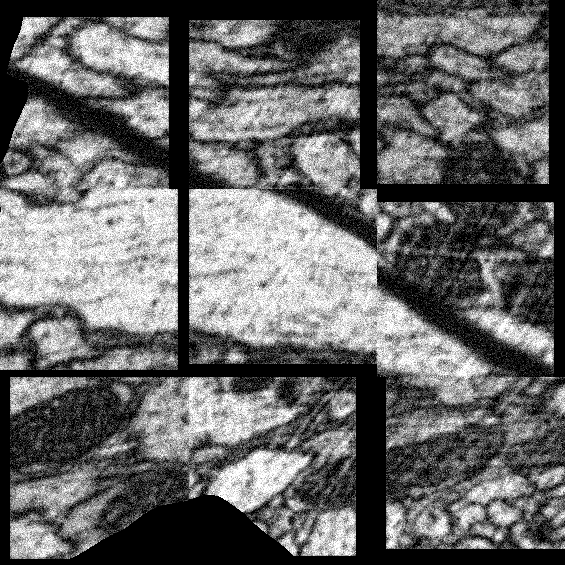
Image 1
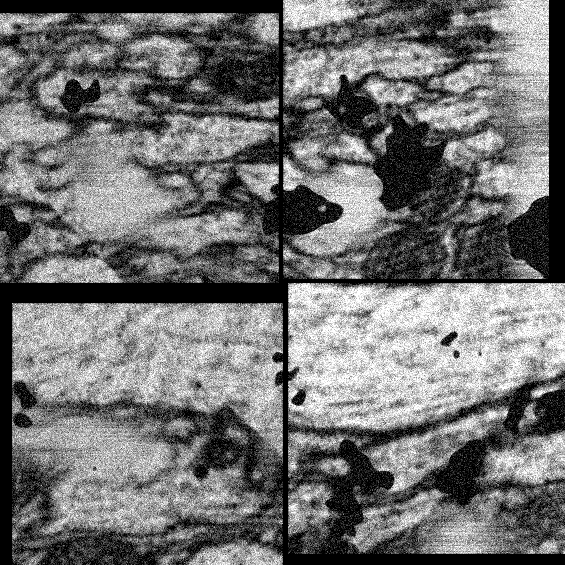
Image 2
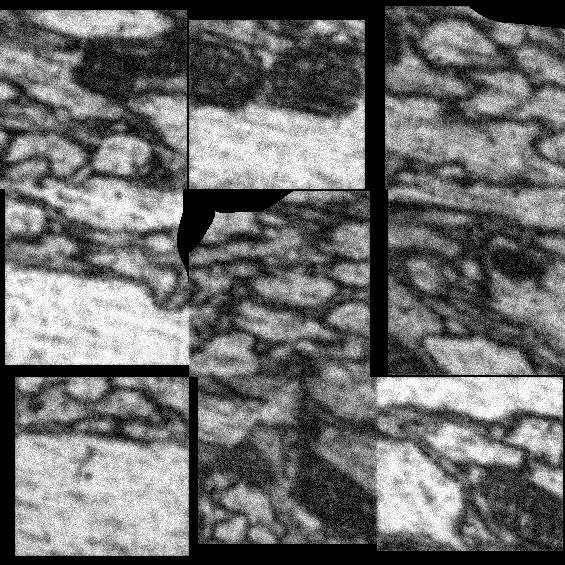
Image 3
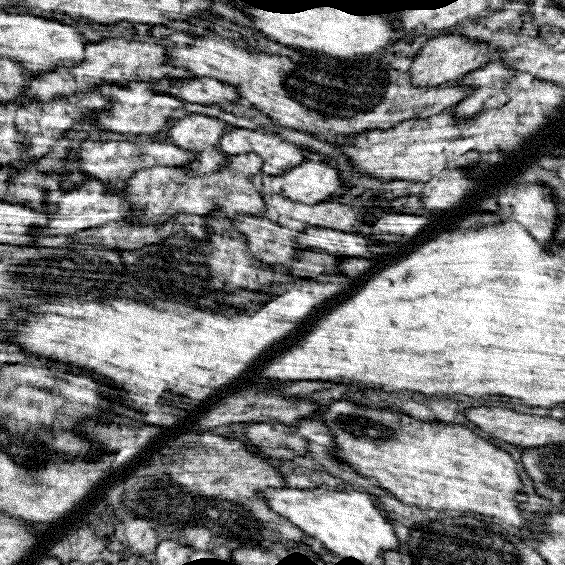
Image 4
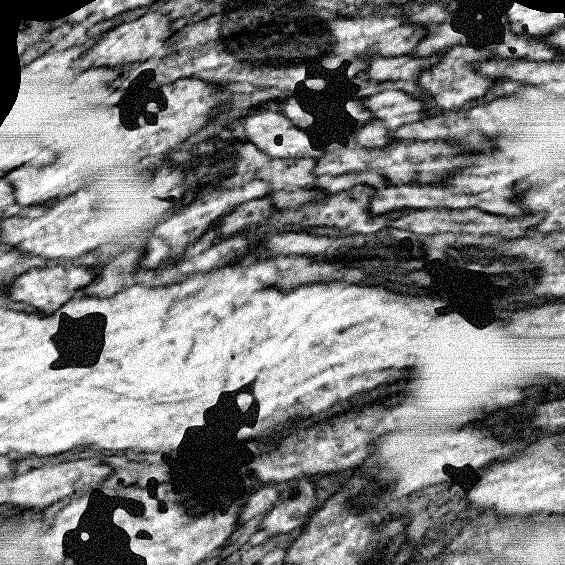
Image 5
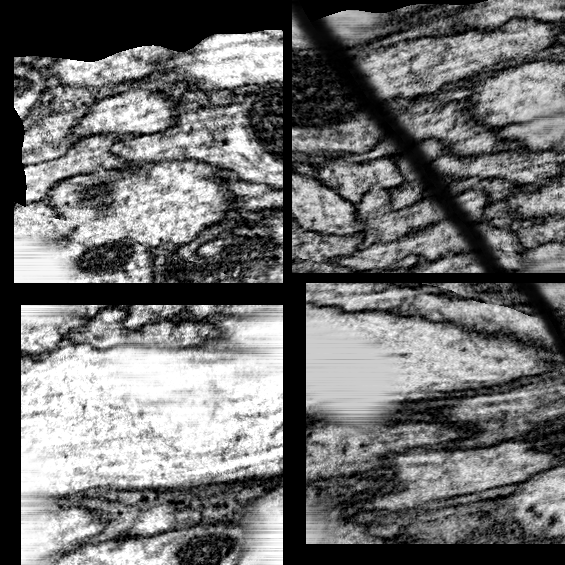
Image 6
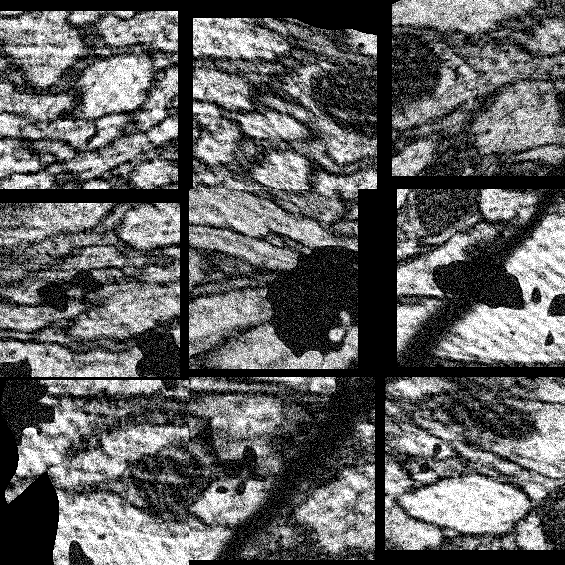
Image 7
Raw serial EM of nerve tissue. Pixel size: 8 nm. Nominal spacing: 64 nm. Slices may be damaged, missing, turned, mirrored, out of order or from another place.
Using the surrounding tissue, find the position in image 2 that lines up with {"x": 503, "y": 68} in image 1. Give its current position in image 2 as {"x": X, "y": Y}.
{"x": 454, "y": 90}

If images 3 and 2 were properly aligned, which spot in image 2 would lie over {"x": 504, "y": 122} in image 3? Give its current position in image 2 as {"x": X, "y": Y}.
{"x": 91, "y": 116}

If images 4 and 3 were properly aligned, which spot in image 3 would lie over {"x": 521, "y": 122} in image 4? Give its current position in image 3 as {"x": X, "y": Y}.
{"x": 518, "y": 152}

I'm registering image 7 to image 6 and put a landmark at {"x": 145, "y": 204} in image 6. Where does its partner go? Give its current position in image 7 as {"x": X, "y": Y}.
{"x": 532, "y": 116}

